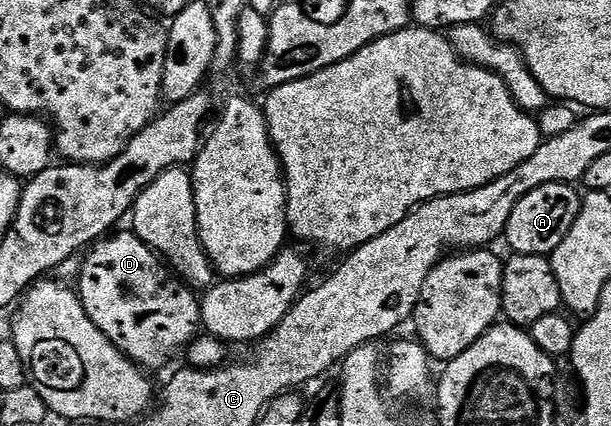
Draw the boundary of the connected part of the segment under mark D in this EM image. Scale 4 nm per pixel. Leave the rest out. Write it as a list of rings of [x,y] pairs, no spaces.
[[[119,230],[93,244],[81,260],[81,274],[76,280],[76,290],[82,300],[86,316],[106,334],[128,358],[139,367],[162,367],[169,359],[181,356],[199,334],[202,308],[197,294],[179,279],[160,258],[157,251],[129,230]]]

